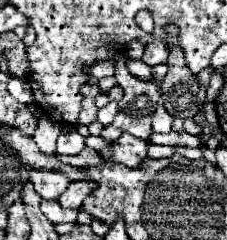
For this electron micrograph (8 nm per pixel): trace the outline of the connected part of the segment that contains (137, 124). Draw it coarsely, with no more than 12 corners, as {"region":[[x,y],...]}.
{"region":[[116,55],[114,77],[124,89],[114,125],[102,137],[114,141],[128,131],[148,141],[160,89],[140,81]]}

